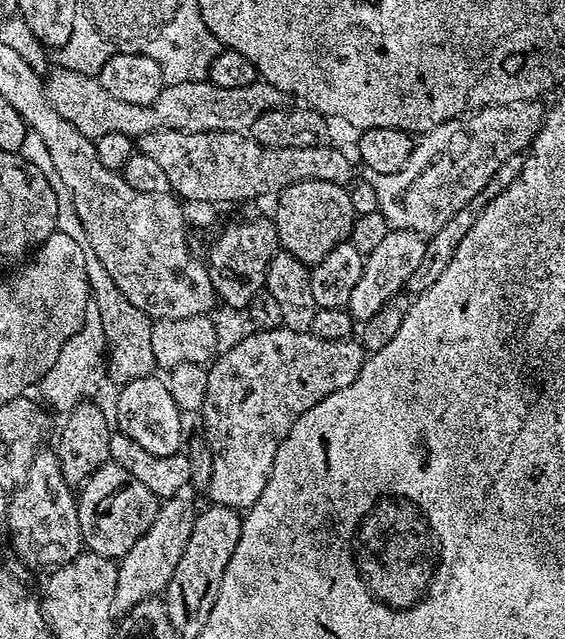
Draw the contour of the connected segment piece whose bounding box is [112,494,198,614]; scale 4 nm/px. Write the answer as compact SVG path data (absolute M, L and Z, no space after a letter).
M187 495L167 497L161 503L154 522L150 522L150 530L130 546L130 550L118 561L118 586L114 586L114 602L112 611L116 614L129 612L138 602L149 600L152 596L160 596L164 587L174 578L174 566L178 566L178 558L182 558L182 550L186 550L186 542L190 542L190 530L194 530L197 505L187 500Z

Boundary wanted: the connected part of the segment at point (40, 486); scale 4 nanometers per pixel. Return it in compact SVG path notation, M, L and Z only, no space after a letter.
M41 450L34 462L30 462L26 478L11 489L6 532L10 537L12 551L29 570L60 568L82 550L76 496L73 487L62 478L62 466L55 451Z

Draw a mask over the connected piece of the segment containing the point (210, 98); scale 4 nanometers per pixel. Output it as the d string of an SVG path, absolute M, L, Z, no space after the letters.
M56 66L49 76L46 76L46 91L52 108L66 122L70 122L82 134L86 134L93 142L100 135L111 134L115 131L118 134L128 135L131 138L139 138L142 134L154 130L178 130L179 132L243 132L247 133L266 114L275 108L285 107L286 97L282 90L270 86L262 79L257 79L250 86L214 86L207 80L198 82L182 82L181 84L168 84L154 102L146 106L134 106L134 102L118 102L100 85L95 75L86 72L75 72L63 66Z

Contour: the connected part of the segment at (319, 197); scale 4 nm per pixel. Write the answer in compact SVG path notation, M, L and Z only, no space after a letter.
M307 180L290 186L285 192L275 197L276 233L283 251L294 254L303 264L317 264L334 246L349 239L352 224L357 215L350 202L350 191L345 185Z

